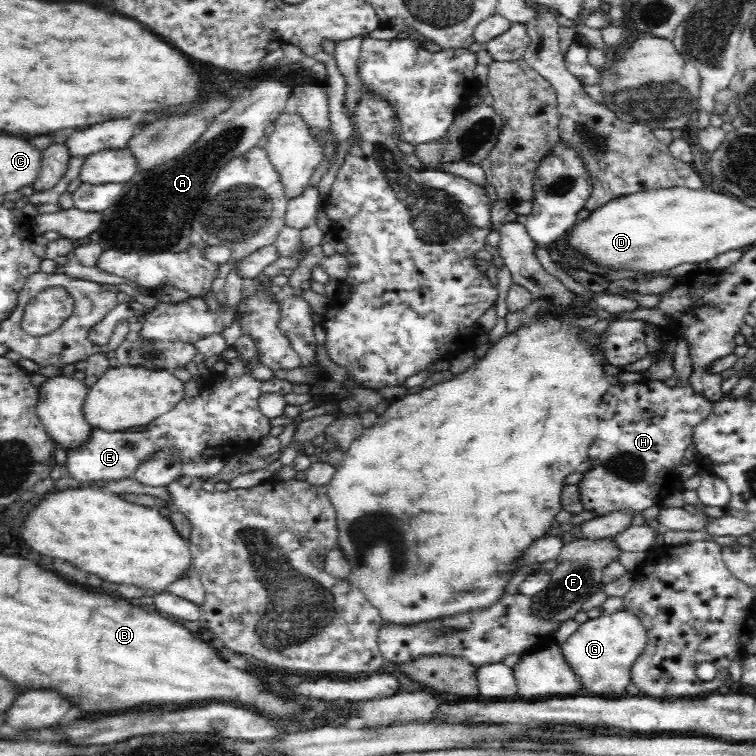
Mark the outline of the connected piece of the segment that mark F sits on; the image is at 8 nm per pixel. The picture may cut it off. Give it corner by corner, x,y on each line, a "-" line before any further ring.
582,537
575,541
563,544
555,569
549,571
551,581
548,587
532,597
538,604
540,613
551,613
554,617
573,619
576,613
582,611
582,604
595,593
596,587
603,580
603,570
611,562
618,561
623,550
619,547
615,537
591,538

